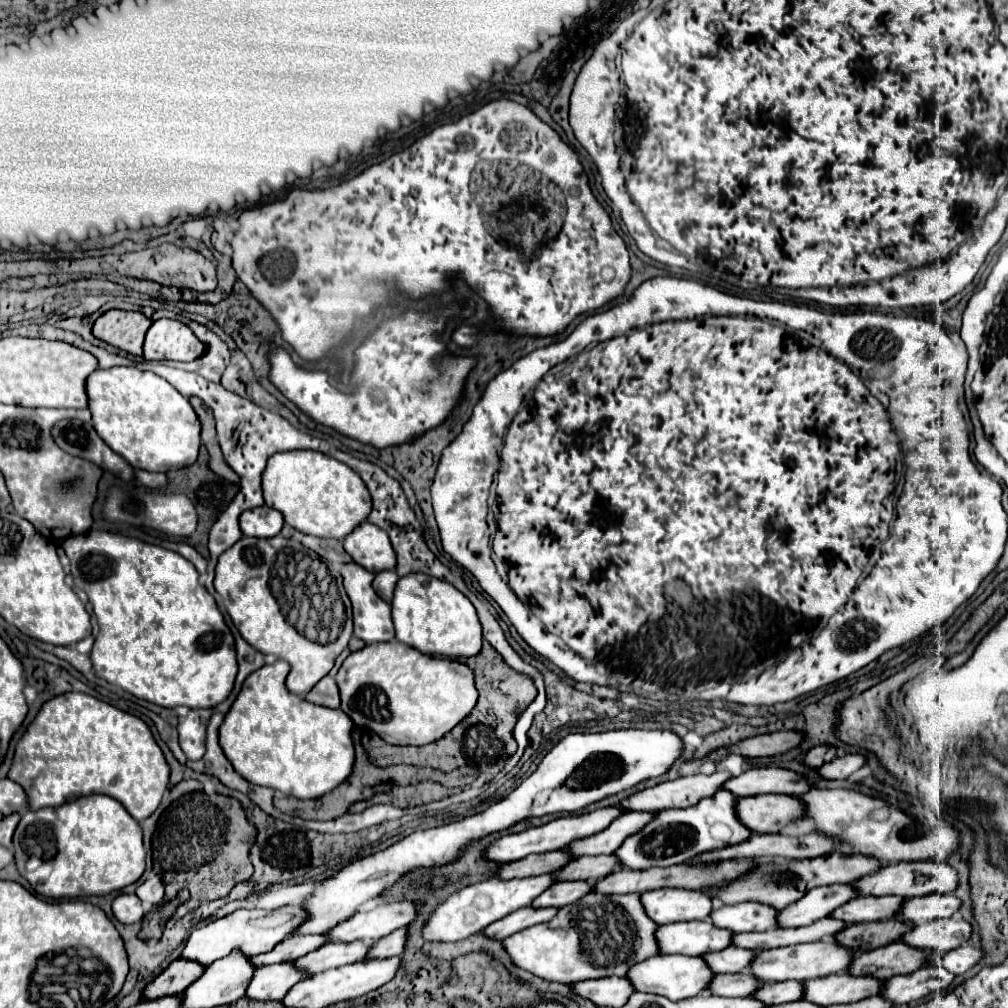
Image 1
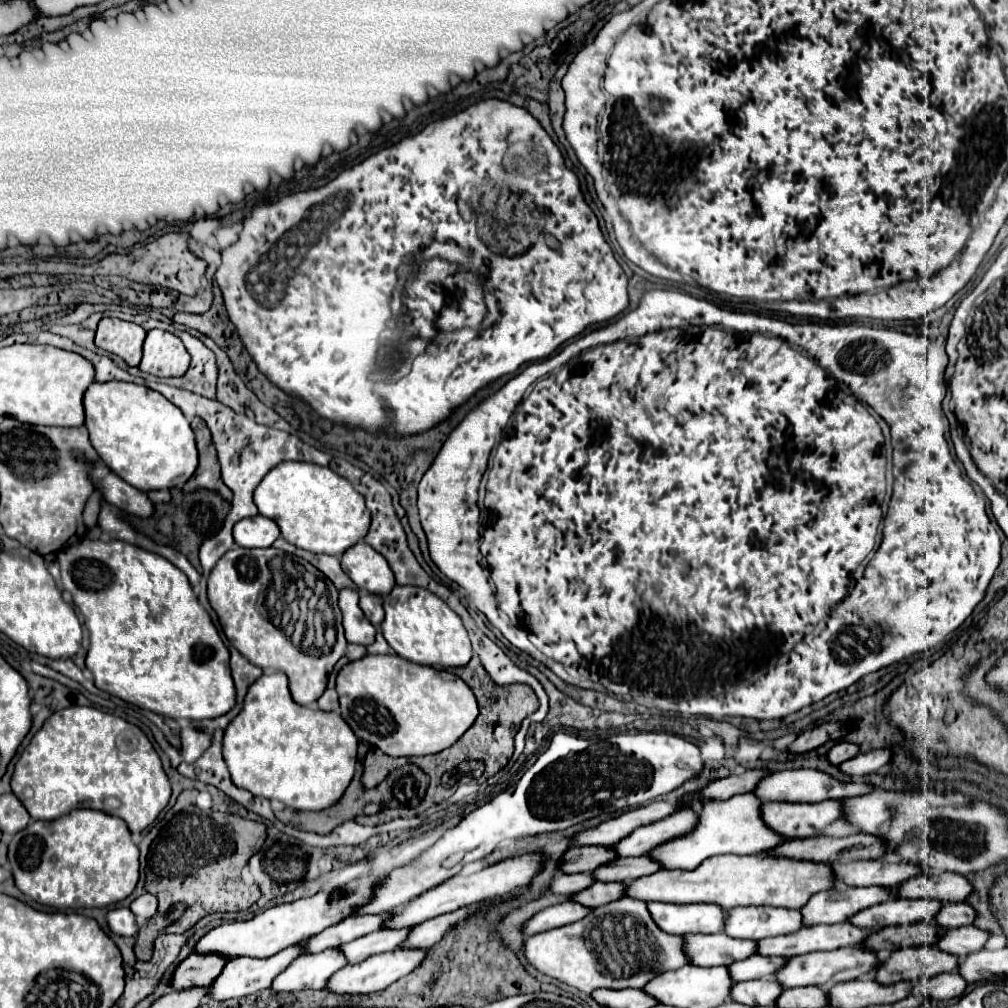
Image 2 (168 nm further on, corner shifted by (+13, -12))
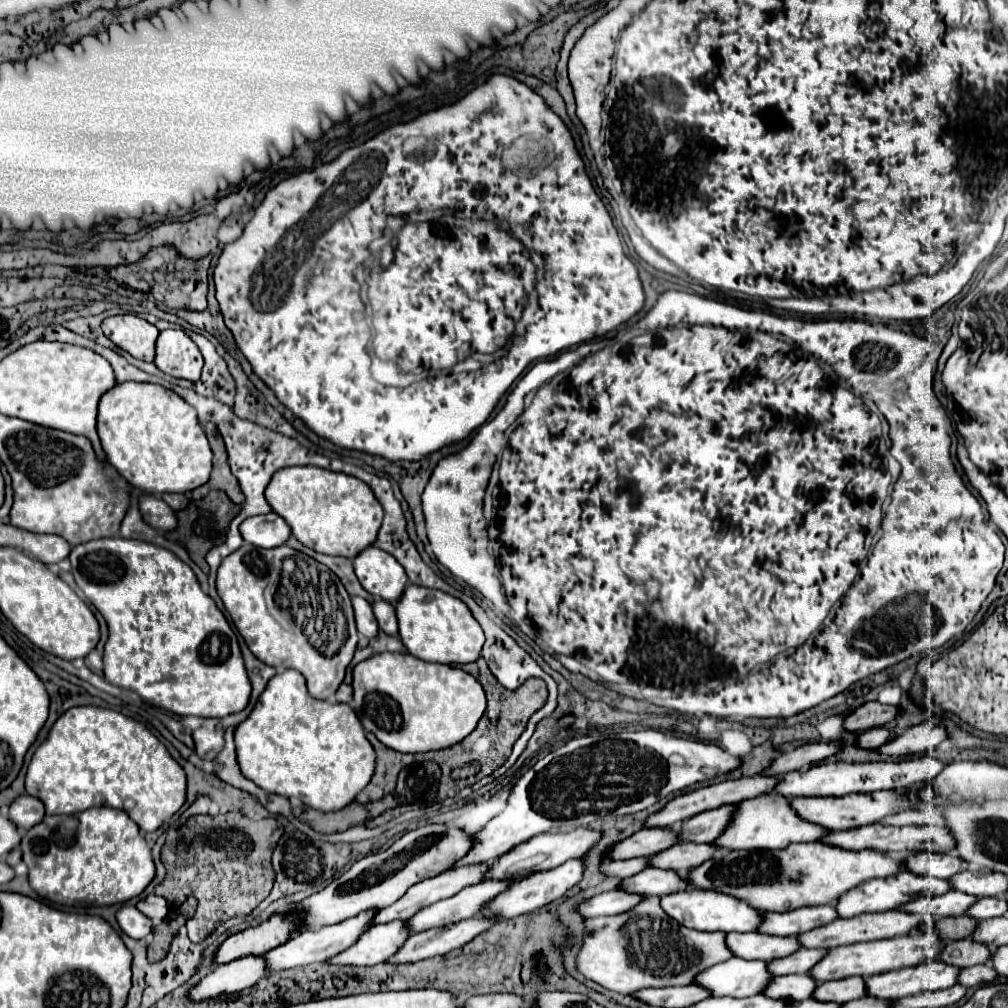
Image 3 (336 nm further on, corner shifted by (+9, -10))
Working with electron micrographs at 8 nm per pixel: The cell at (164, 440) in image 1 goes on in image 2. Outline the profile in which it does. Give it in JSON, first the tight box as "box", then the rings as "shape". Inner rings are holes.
{"box":[84,382,198,492],"shape":[[[92,382],[84,394],[84,410],[86,428],[90,432],[90,442],[94,450],[100,454],[106,466],[130,486],[140,488],[142,492],[172,488],[194,474],[194,468],[198,466],[198,450],[190,422],[180,408],[170,404],[156,390],[130,382]]]}

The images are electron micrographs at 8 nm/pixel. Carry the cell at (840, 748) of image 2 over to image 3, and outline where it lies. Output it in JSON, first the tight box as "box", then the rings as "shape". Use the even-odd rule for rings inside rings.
{"box":[856,726,894,748],"shape":[[[882,726],[882,728],[872,728],[872,730],[862,732],[856,744],[858,744],[860,748],[880,748],[882,744],[890,742],[892,738],[894,738],[894,732]]]}

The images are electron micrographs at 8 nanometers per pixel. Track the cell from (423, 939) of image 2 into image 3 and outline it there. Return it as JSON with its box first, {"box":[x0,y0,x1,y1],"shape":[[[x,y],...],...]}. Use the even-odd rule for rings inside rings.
{"box":[482,858,584,920],"shape":[[[574,858],[574,860],[568,860],[552,870],[546,870],[546,872],[538,872],[538,874],[532,874],[528,876],[526,880],[510,886],[510,890],[506,890],[506,894],[494,898],[494,902],[490,902],[490,906],[486,906],[486,910],[482,910],[484,916],[500,916],[502,920],[506,918],[514,918],[514,916],[522,916],[522,914],[528,914],[528,912],[534,912],[550,902],[556,902],[560,900],[570,888],[574,888],[582,876],[584,876],[584,858]]]}

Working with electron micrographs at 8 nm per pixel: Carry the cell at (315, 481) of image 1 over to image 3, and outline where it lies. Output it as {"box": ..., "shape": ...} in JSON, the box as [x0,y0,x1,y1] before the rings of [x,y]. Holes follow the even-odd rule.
{"box":[266,466,384,558],"shape":[[[294,466],[294,468],[278,470],[278,474],[274,474],[274,478],[270,480],[270,484],[266,488],[266,500],[270,502],[272,510],[278,516],[282,516],[284,522],[288,522],[292,534],[304,546],[318,550],[322,554],[330,554],[330,556],[356,558],[364,548],[374,544],[380,524],[382,524],[382,516],[384,516],[380,502],[376,500],[376,496],[372,494],[372,490],[366,482],[362,482],[354,476],[348,476],[348,474],[328,472],[322,468],[314,468],[314,466]]]}

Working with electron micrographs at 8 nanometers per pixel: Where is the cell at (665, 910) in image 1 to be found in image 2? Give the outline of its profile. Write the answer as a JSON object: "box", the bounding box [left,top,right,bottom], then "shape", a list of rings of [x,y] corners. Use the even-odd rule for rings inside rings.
{"box":[648,902,724,934],"shape":[[[648,902],[648,912],[656,926],[668,934],[714,934],[722,932],[724,910],[714,904],[666,904]]]}

